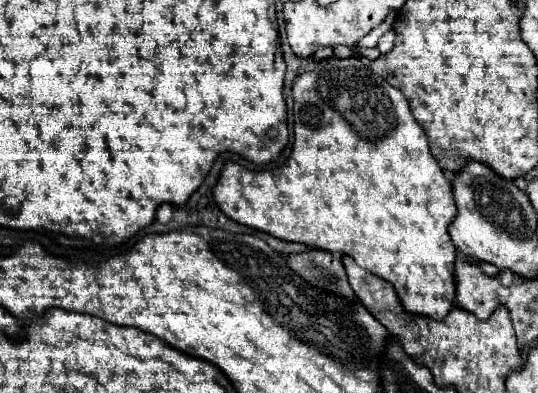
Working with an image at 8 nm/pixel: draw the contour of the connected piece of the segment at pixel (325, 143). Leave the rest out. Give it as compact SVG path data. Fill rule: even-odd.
M350 56L344 60L336 60L334 58L326 58L320 60L320 64L314 70L302 72L298 78L294 78L292 82L292 96L294 96L294 146L292 146L292 154L290 158L272 170L246 170L236 162L226 162L216 186L212 188L214 200L220 206L220 210L240 222L246 224L250 228L268 232L280 240L288 240L288 242L300 242L306 246L316 246L328 252L340 252L340 254L348 254L356 260L358 266L370 270L372 274L388 280L396 292L398 298L402 300L404 310L408 312L418 312L418 314L428 314L432 318L444 318L448 314L448 310L452 310L454 302L454 284L452 284L452 266L454 266L454 258L456 258L456 248L452 246L452 240L448 238L448 222L452 220L452 214L456 214L456 206L454 206L454 198L452 198L452 186L448 176L444 174L444 170L436 164L434 156L430 154L428 148L428 138L424 134L424 130L420 128L420 124L416 124L416 120L410 114L410 106L408 100L404 98L402 92L398 92L394 86L390 86L384 78L380 78L378 74L372 74L370 68L366 68L358 56Z

